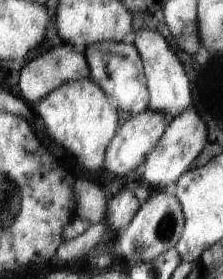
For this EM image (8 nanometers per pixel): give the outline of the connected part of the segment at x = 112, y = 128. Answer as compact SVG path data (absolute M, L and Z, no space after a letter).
M93 78L79 79L73 82L65 83L61 88L54 90L48 98L44 98L35 107L39 115L42 117L45 123L45 127L50 133L54 135L54 139L68 147L72 153L76 153L80 157L80 161L93 171L99 171L102 169L102 163L104 163L104 153L107 153L106 147L109 147L109 143L113 141L113 138L117 135L119 129L118 113L116 109L108 103L108 97L104 95L104 88L96 82Z

